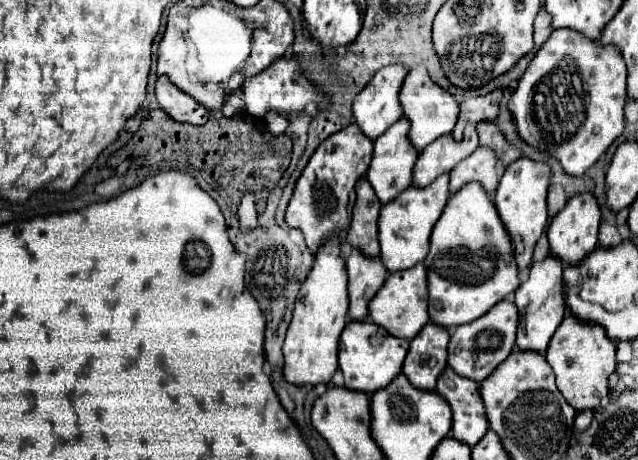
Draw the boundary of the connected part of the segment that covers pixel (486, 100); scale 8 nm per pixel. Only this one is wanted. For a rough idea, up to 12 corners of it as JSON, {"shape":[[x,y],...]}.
{"shape":[[498,91],[466,97],[454,137],[462,139],[466,123],[494,121],[498,117]]}

